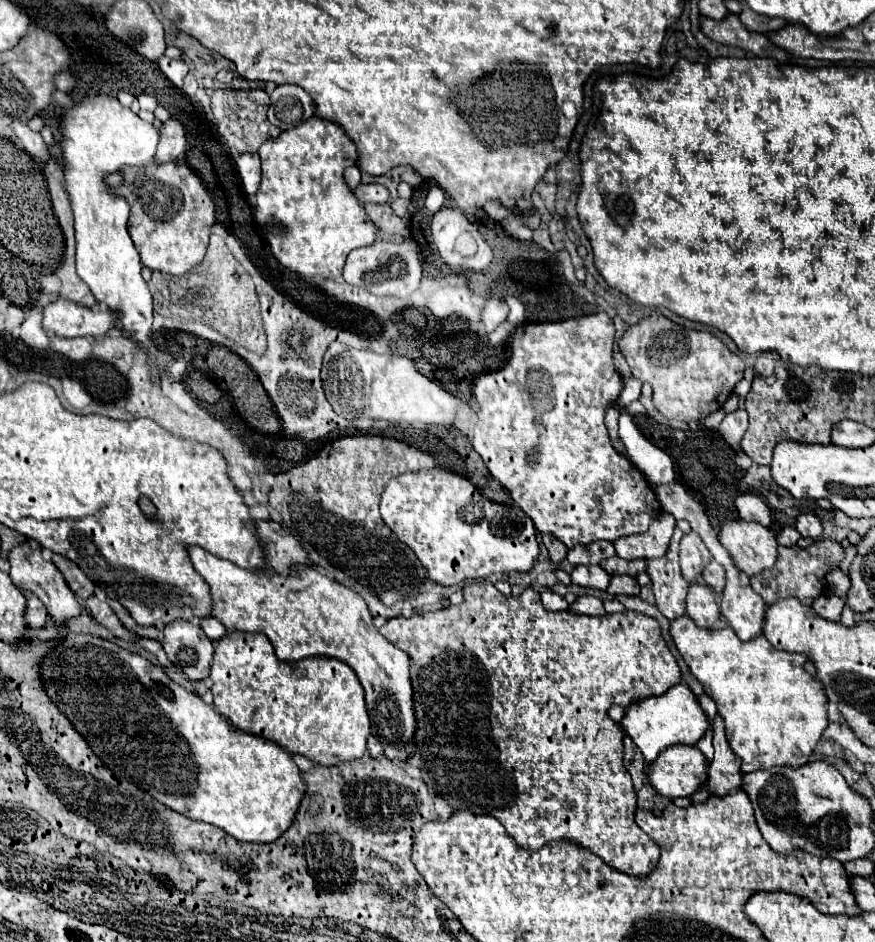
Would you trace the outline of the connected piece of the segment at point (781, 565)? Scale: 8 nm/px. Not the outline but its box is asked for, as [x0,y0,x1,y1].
[750,538,844,606]

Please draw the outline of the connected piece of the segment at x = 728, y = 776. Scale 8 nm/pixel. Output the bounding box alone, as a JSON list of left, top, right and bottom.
[708,716,742,798]

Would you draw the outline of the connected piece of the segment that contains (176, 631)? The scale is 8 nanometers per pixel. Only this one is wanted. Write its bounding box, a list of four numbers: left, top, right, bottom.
[162,620,214,680]

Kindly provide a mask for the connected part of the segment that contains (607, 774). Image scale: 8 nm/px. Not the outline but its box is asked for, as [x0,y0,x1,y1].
[382,580,680,876]

